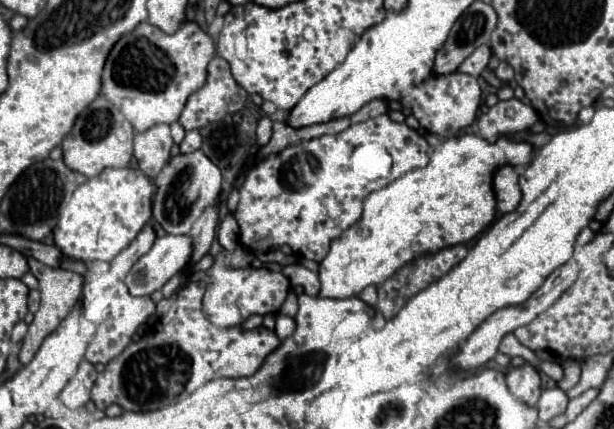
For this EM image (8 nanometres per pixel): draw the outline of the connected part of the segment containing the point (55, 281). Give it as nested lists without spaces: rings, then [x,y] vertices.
[[[29,259],[29,267],[31,267],[31,273],[39,281],[41,307],[35,313],[35,319],[29,325],[29,331],[27,331],[25,339],[23,339],[23,347],[21,347],[21,353],[19,353],[21,363],[29,363],[33,359],[33,355],[41,347],[43,339],[49,333],[55,331],[55,327],[61,323],[61,319],[65,319],[65,315],[71,311],[71,307],[81,299],[81,289],[83,289],[83,277],[79,273],[73,273],[73,271],[67,271],[67,269],[53,269],[53,267],[47,267],[47,265],[43,265],[43,263],[35,261],[35,259]]]

